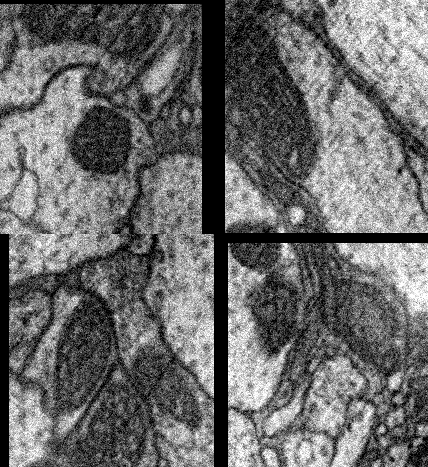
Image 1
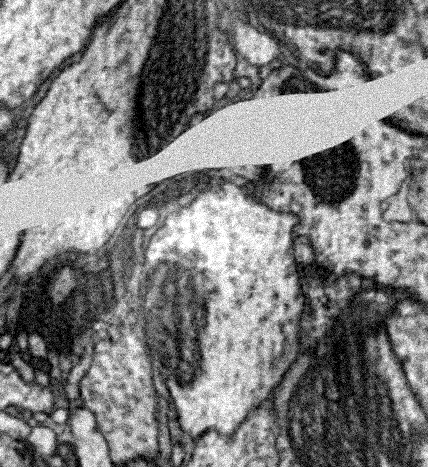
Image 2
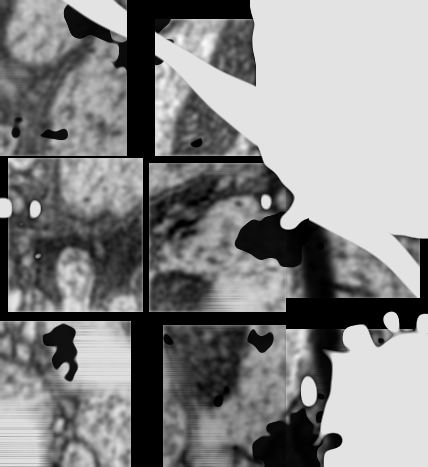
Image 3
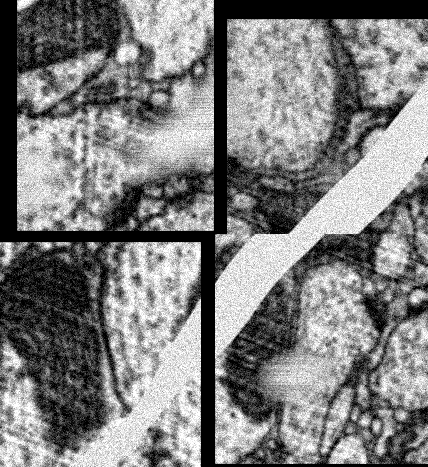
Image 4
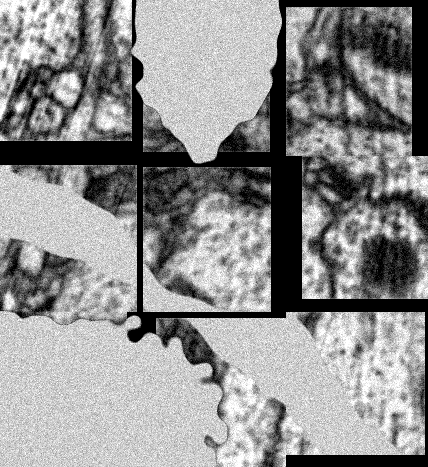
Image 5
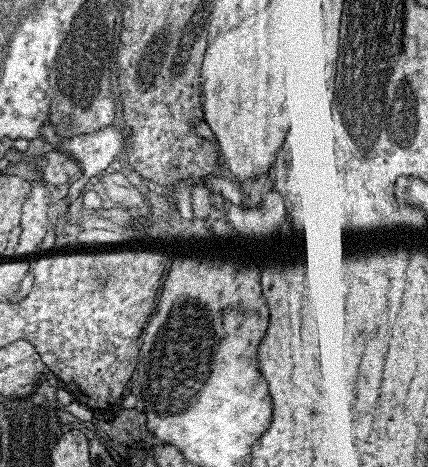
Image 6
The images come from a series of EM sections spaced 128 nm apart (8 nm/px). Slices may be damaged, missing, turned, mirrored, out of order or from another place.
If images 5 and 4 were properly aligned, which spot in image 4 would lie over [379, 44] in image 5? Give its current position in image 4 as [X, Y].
[44, 33]

